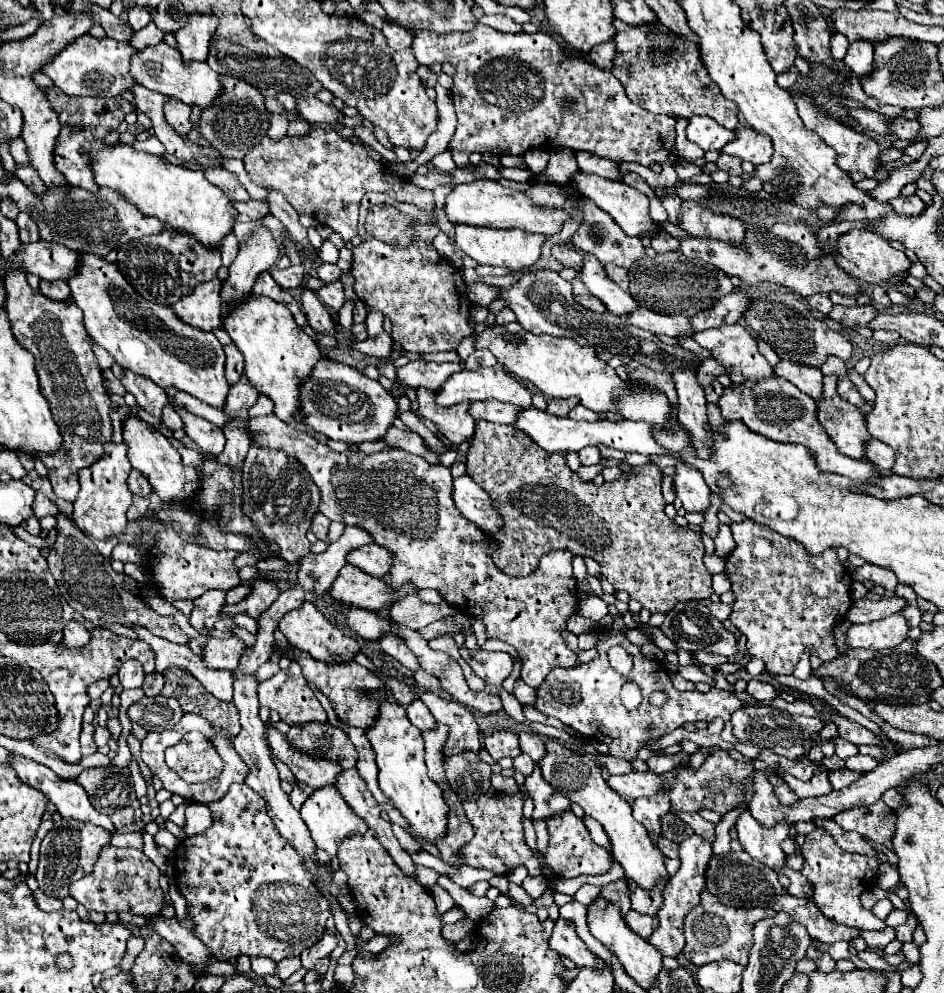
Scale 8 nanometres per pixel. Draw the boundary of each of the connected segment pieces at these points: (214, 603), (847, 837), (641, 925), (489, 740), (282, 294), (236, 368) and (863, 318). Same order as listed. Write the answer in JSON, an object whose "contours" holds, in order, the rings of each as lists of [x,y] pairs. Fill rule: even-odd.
{"contours":[[[[207,591],[199,599],[195,599],[193,601],[193,611],[189,615],[189,623],[193,625],[193,629],[209,639],[211,637],[209,631],[203,629],[205,621],[209,617],[209,613],[217,613],[219,607],[223,607],[223,603],[225,603],[225,591]]],[[[817,819],[815,821],[819,827],[823,827],[825,831],[829,831],[831,835],[833,835],[833,839],[839,843],[839,847],[841,849],[847,849],[847,851],[855,851],[855,853],[863,853],[863,855],[869,855],[869,857],[877,857],[877,851],[875,851],[875,847],[869,843],[869,841],[865,841],[859,833],[847,833],[847,831],[843,831],[843,829],[839,829],[835,823],[833,823],[833,819]]],[[[633,909],[625,915],[625,923],[631,927],[633,933],[641,935],[643,939],[649,939],[653,935],[653,931],[659,927],[657,917],[653,917],[653,915],[641,915],[641,913],[633,911]]],[[[495,731],[487,735],[483,743],[495,761],[499,761],[501,757],[517,757],[521,753],[519,737],[517,733],[511,733],[511,731]]],[[[265,271],[263,275],[259,275],[259,279],[255,281],[253,293],[255,293],[257,297],[265,295],[265,297],[269,297],[269,299],[273,299],[273,301],[277,301],[277,303],[287,305],[287,307],[289,307],[289,311],[291,311],[291,315],[293,315],[293,319],[295,319],[295,323],[297,323],[297,325],[307,325],[307,319],[305,319],[305,315],[303,315],[303,311],[301,311],[299,303],[295,301],[295,297],[293,297],[289,291],[281,289],[281,287],[271,279],[271,275],[269,275],[267,271]]],[[[231,343],[225,347],[225,355],[227,355],[227,361],[225,361],[225,377],[229,381],[229,385],[237,383],[241,377],[243,377],[243,355],[241,351]]],[[[873,303],[869,305],[851,305],[851,307],[843,307],[843,305],[833,305],[829,317],[833,321],[841,321],[845,327],[851,325],[865,325],[867,321],[871,321],[877,315],[877,307]]]]}

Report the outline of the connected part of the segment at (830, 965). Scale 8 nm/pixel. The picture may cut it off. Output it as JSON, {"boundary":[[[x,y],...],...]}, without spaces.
{"boundary":[[[813,940],[811,947],[807,950],[809,959],[813,959],[813,961],[815,961],[817,971],[821,971],[821,973],[831,973],[831,971],[835,971],[835,959],[831,959],[831,957],[829,957],[829,955],[825,955],[825,953],[819,953],[815,947],[816,942],[817,940]]]}

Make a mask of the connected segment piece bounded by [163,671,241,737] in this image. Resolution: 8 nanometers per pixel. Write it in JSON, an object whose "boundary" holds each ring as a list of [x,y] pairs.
{"boundary":[[[167,671],[167,675],[163,677],[169,679],[167,683],[173,685],[171,697],[179,701],[185,713],[205,717],[211,723],[211,727],[225,729],[231,737],[239,733],[241,727],[235,703],[215,699],[209,691],[205,691],[205,687],[197,679],[193,679],[193,675],[187,675],[187,671]]]}

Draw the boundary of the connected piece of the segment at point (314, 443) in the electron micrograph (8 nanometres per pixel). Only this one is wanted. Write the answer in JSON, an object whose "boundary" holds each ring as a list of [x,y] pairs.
{"boundary":[[[275,415],[251,417],[249,427],[259,445],[283,449],[307,467],[321,491],[319,509],[323,515],[331,521],[369,531],[375,543],[395,553],[395,565],[389,571],[393,589],[401,589],[407,583],[417,589],[435,589],[463,615],[481,621],[489,639],[495,637],[517,649],[523,659],[521,681],[535,689],[551,669],[577,665],[577,655],[561,635],[567,619],[579,609],[579,597],[575,597],[577,581],[571,565],[575,555],[571,551],[543,555],[535,575],[503,575],[491,561],[491,549],[483,545],[483,531],[457,511],[451,499],[453,477],[449,467],[441,463],[433,465],[401,449],[373,455],[365,455],[363,451],[337,453]]]}

